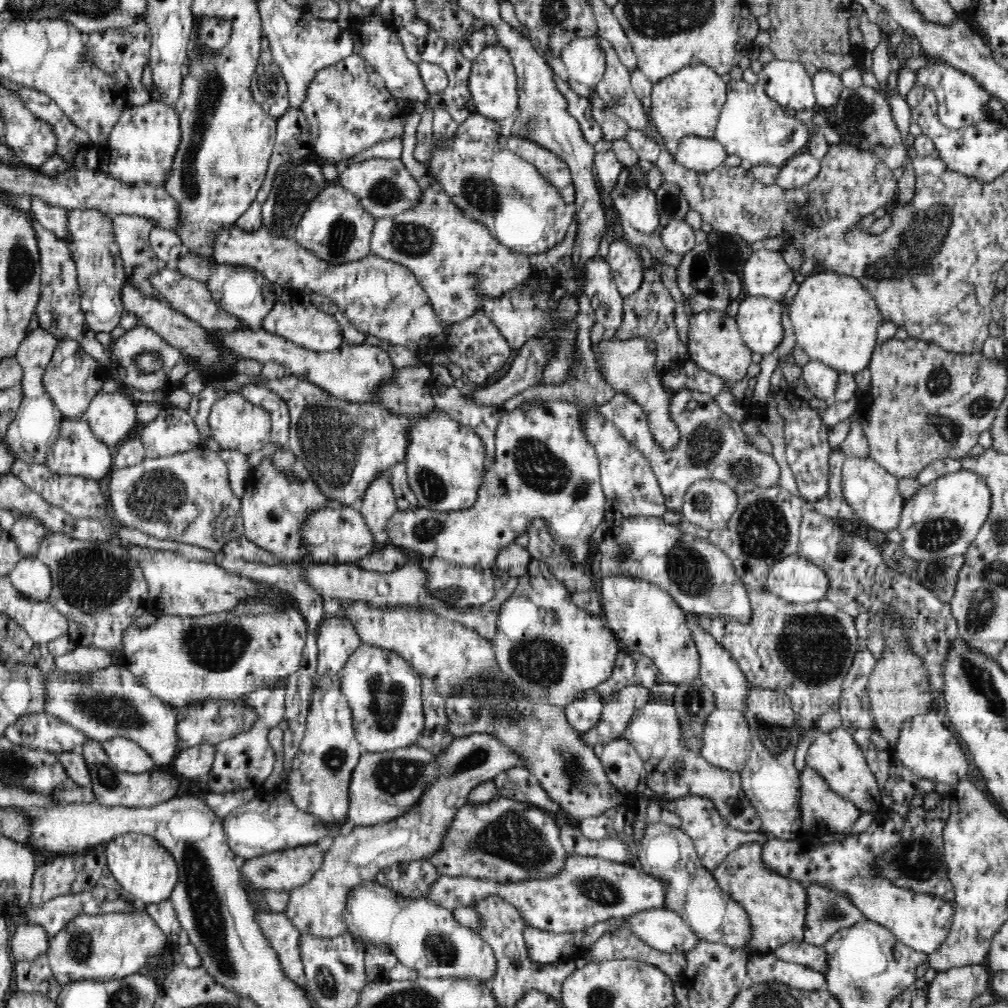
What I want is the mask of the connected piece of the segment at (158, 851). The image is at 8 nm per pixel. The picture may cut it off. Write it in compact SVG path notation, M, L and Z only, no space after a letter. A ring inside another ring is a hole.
M126 833L105 844L107 865L118 884L139 898L144 904L159 903L171 898L179 878L179 867L175 858L155 838L141 833Z

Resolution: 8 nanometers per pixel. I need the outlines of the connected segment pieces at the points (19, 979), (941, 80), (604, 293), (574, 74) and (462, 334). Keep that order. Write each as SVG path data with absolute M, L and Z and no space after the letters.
M46 954L31 961L16 961L14 969L15 988L26 994L42 994L53 1001L57 999L62 984L54 978Z
M934 63L930 66L926 66L925 68L920 68L920 70L917 70L915 83L921 84L921 86L931 87L931 89L935 91L939 120L942 125L949 129L963 129L974 126L974 124L984 122L984 120L989 120L992 117L986 113L986 110L984 109L984 106L986 106L986 104L988 104L988 100L990 100L991 94L980 83L978 83L972 75L964 71L957 70L951 65Z
M594 256L582 268L582 275L587 279L584 282L584 296L609 335L618 330L624 320L623 297L618 293L611 267L606 258Z
M597 36L573 38L563 48L560 58L569 78L588 88L595 89L603 79L606 62Z
M481 310L476 311L470 318L452 325L447 340L439 347L439 350L445 352L454 364L462 368L463 376L471 384L478 386L484 386L499 377L513 357L511 347L508 346L504 336Z

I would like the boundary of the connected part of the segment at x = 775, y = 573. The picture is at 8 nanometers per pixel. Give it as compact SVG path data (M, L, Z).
M796 554L771 566L764 588L792 604L806 604L827 596L829 578L813 562Z

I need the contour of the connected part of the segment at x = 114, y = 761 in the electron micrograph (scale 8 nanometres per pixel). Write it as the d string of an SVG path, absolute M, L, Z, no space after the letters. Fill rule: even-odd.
M116 737L101 743L111 764L122 773L149 773L155 763L136 742L123 737Z

